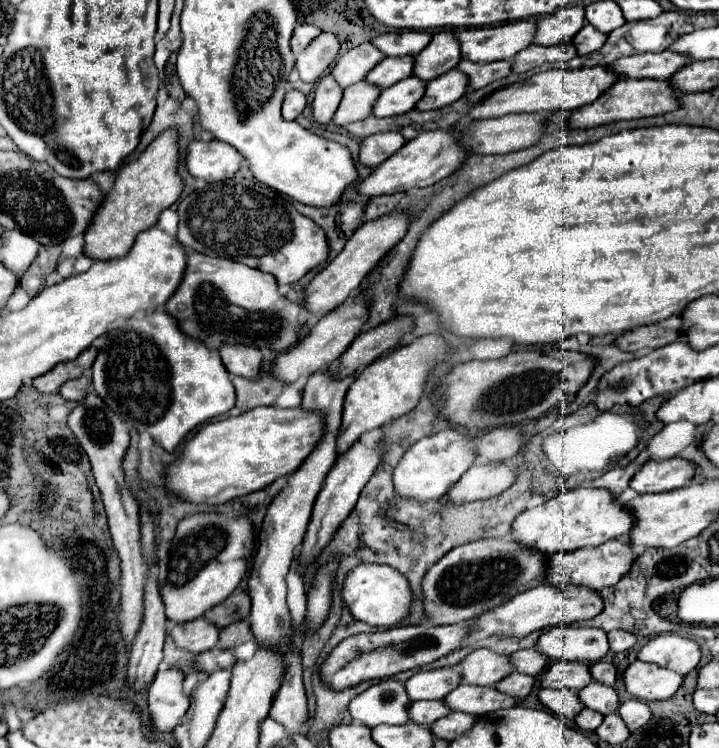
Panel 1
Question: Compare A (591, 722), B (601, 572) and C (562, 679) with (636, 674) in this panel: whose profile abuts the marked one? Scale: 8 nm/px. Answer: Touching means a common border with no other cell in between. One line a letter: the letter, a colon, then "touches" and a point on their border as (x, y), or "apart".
A: apart
B: apart
C: apart

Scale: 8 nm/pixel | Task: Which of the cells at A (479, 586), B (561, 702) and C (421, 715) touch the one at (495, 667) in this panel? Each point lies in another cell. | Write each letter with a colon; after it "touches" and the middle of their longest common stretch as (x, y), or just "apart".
A: apart
B: apart
C: apart

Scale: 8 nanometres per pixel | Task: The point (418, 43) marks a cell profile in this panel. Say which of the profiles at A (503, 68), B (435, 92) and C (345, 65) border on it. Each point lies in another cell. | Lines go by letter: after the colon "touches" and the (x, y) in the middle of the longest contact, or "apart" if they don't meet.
A: apart
B: apart
C: touches (377, 49)

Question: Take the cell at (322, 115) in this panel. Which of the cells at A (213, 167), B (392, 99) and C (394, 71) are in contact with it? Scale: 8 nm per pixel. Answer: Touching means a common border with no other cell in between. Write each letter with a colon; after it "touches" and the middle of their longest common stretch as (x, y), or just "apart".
A: apart
B: apart
C: apart

